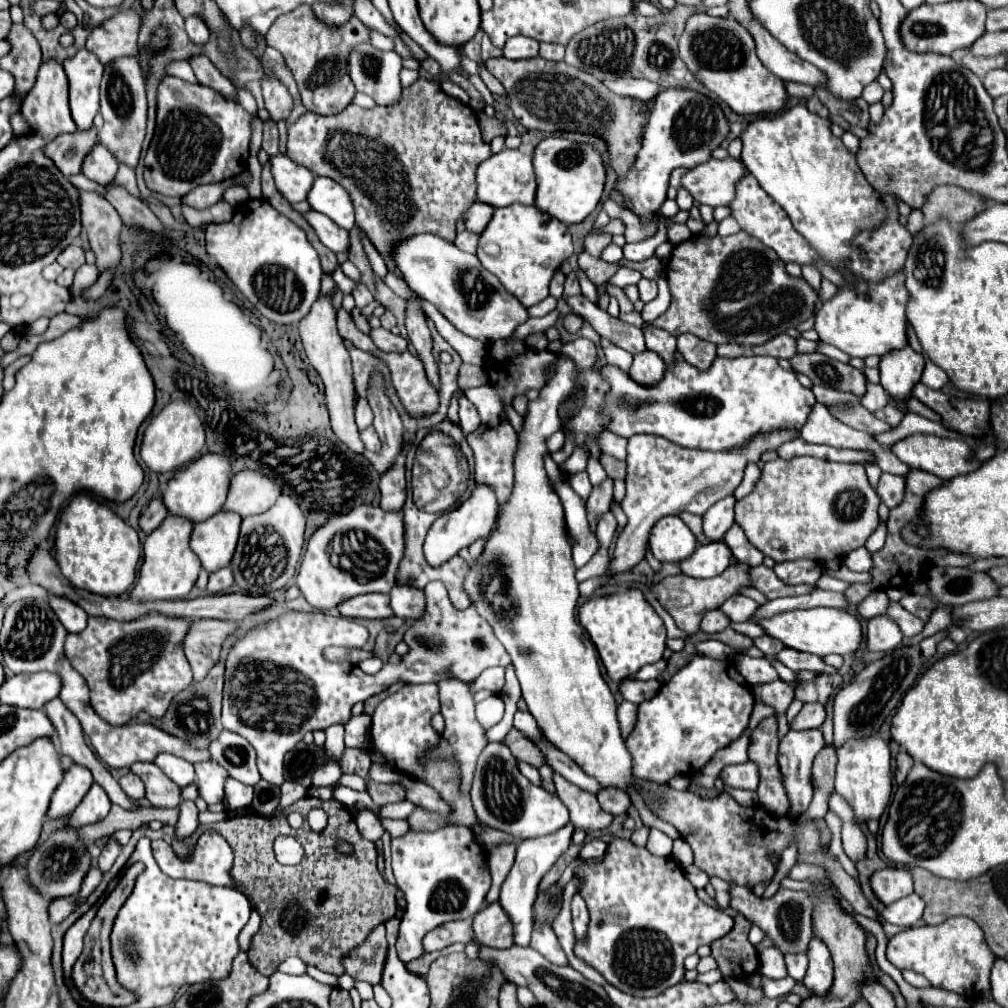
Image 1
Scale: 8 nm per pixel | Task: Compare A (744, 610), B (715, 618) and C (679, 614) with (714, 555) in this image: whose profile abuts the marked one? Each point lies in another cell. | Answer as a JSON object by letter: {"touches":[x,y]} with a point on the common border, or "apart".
{"A":"apart","B":"apart","C":{"touches":[704,578]}}

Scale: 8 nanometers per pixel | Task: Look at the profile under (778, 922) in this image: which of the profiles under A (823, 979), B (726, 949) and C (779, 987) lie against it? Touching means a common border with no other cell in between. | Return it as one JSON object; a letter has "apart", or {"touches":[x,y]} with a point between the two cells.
{"A":{"touches":[809,942]},"B":{"touches":[743,915]},"C":"apart"}

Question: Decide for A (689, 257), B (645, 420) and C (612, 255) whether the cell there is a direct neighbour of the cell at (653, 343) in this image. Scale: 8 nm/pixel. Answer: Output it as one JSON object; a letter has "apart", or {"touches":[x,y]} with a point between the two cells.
{"A":{"touches":[664,329]},"B":{"touches":[672,359]},"C":"apart"}

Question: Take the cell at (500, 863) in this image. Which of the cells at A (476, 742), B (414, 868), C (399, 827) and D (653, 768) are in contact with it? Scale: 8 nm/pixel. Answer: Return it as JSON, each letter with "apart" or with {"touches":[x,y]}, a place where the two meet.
{"A":"apart","B":{"touches":[490,877]},"C":"apart","D":"apart"}

